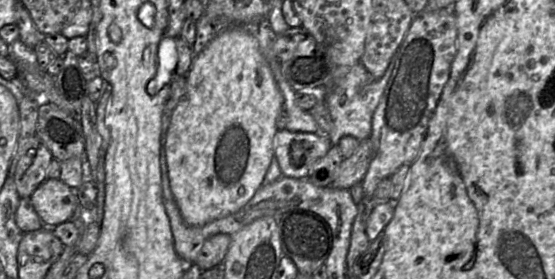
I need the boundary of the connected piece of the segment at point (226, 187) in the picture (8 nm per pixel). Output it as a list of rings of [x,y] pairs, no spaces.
[[[242,26],[216,35],[195,55],[186,78],[185,93],[166,134],[166,160],[170,187],[182,218],[190,226],[203,226],[239,211],[262,186],[274,156],[276,119],[284,99],[257,39]]]

